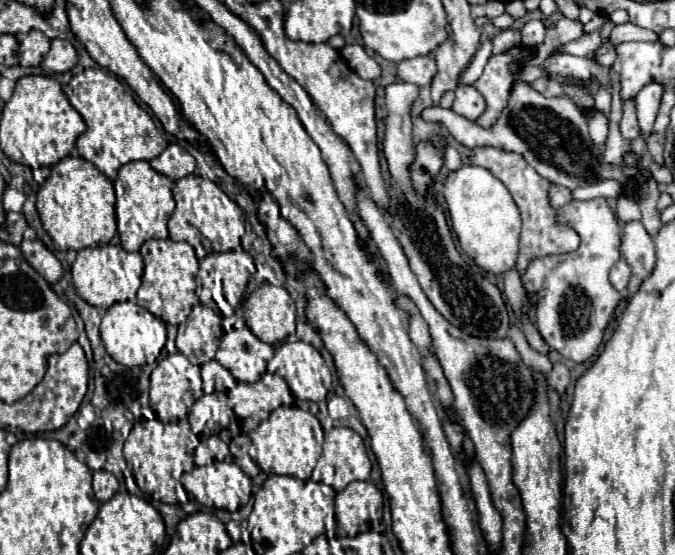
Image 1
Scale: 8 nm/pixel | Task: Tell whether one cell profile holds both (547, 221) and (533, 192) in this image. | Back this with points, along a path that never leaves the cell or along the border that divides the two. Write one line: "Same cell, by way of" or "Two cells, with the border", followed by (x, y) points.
Same cell, by way of (533, 210)

